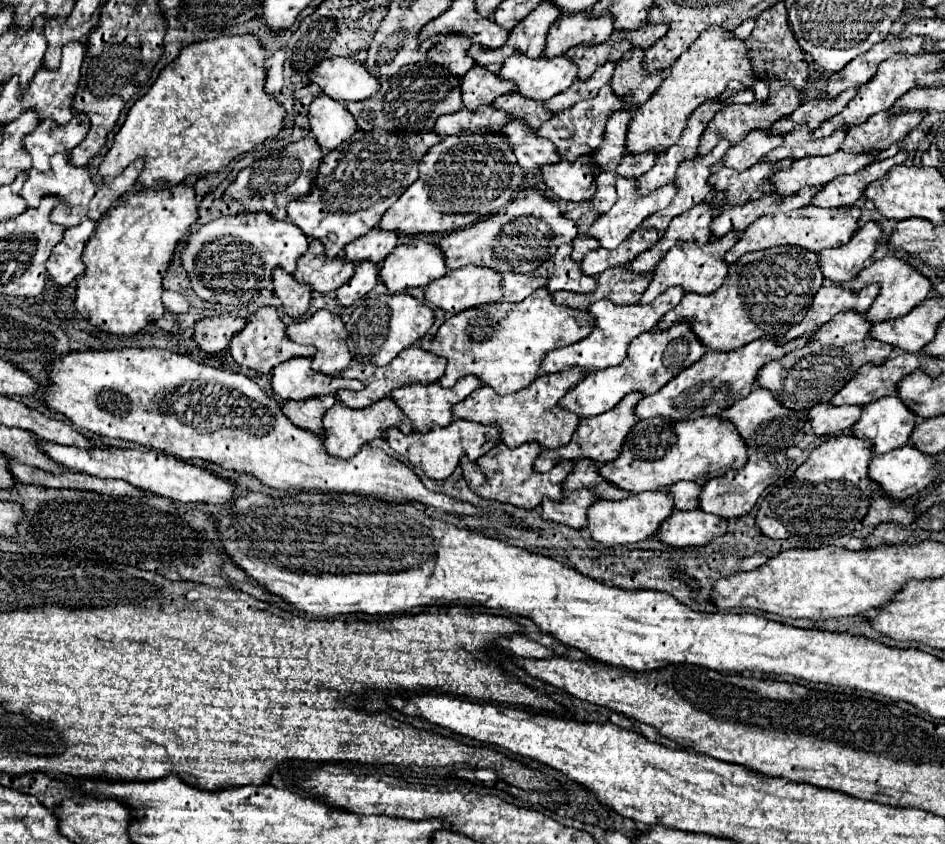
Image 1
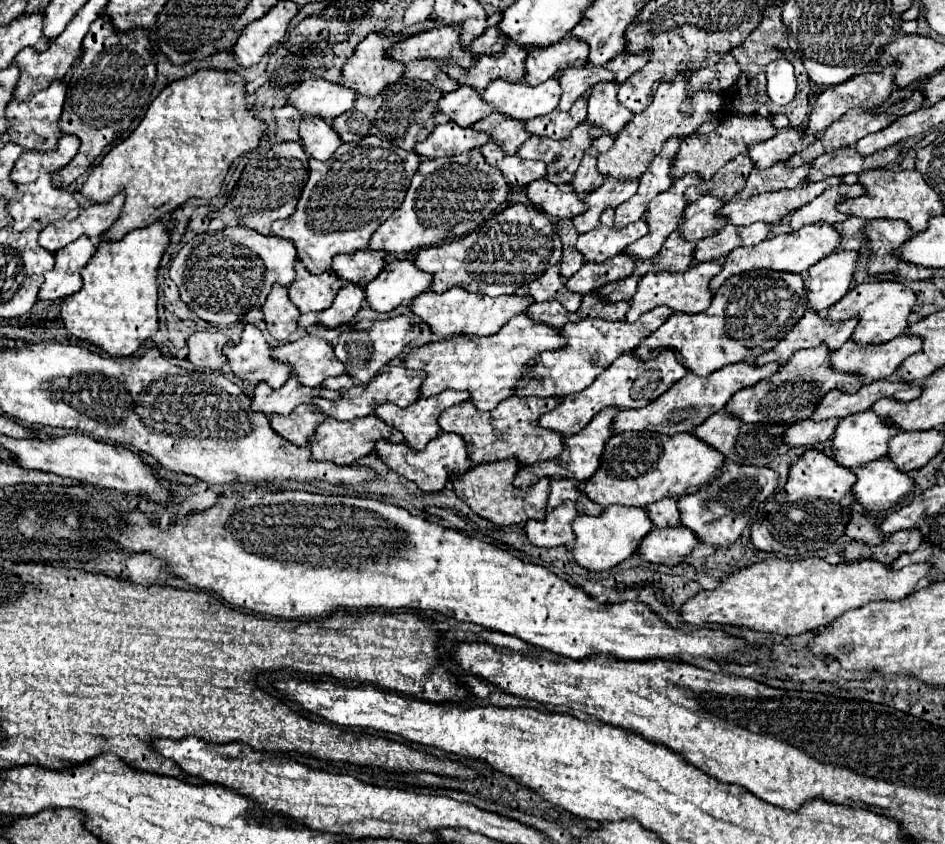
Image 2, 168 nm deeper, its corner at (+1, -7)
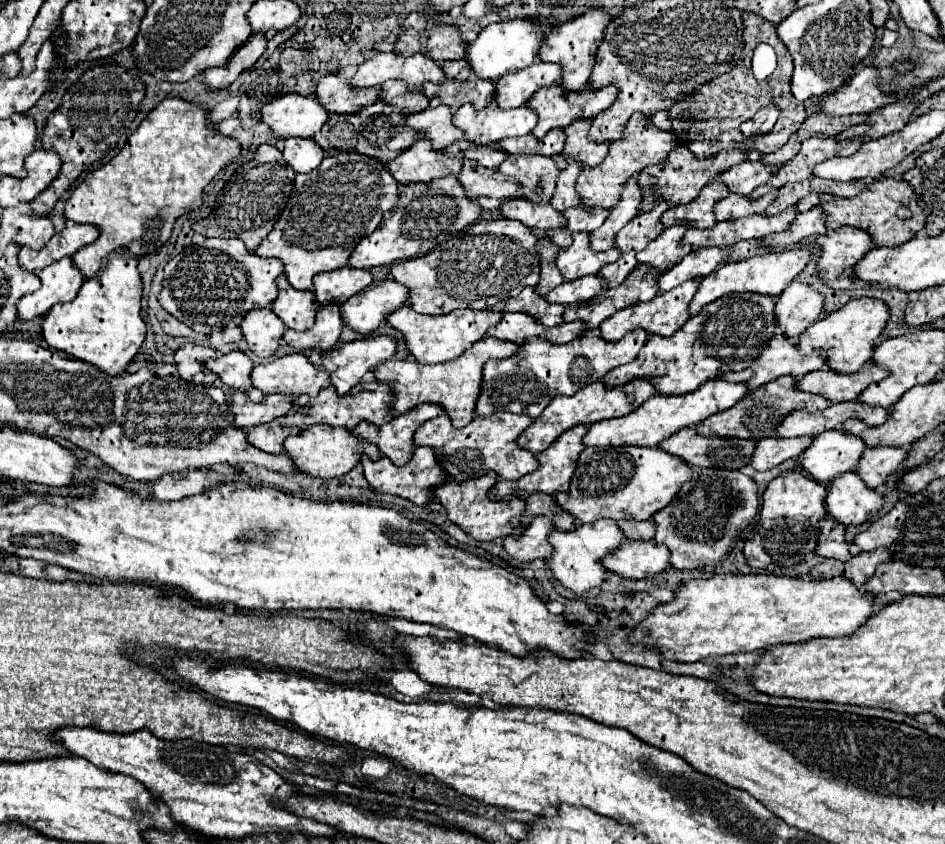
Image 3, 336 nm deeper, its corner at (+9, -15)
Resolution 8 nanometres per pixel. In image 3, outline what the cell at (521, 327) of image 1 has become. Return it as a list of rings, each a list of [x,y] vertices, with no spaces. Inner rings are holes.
[[[484,337],[472,347],[468,347],[460,357],[448,361],[448,363],[438,363],[438,365],[422,365],[416,363],[414,359],[404,359],[404,361],[384,361],[374,369],[376,381],[388,385],[394,393],[392,409],[396,413],[406,413],[414,409],[420,403],[436,403],[440,405],[446,415],[450,417],[452,425],[466,427],[474,419],[474,407],[476,407],[476,395],[480,393],[480,371],[488,359],[506,359],[516,351],[516,343],[500,341],[494,337]]]

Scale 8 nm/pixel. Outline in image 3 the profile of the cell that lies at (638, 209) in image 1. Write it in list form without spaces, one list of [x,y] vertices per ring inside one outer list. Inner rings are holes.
[[[576,233],[572,235],[572,239],[574,243],[568,249],[560,251],[554,261],[564,281],[574,281],[586,275],[594,275],[604,265],[614,263],[620,257],[620,251],[616,251],[614,247],[604,253],[596,253],[588,249],[588,233]]]

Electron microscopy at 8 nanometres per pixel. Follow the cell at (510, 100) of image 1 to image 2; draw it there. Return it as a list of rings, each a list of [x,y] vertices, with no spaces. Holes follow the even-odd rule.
[[[494,111],[492,115],[488,115],[486,119],[480,119],[474,129],[476,131],[488,131],[492,133],[494,141],[500,143],[500,147],[504,147],[504,151],[508,151],[510,155],[518,151],[518,147],[528,141],[532,135],[526,131],[524,127],[526,123],[520,119],[512,119],[504,113]]]

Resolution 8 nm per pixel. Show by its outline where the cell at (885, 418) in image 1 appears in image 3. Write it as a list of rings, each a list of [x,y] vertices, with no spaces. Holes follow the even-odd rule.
[[[826,431],[826,433],[816,435],[814,441],[810,443],[810,447],[800,453],[798,469],[816,483],[830,483],[836,475],[846,473],[846,471],[854,471],[864,449],[866,449],[866,445],[856,435],[846,435],[842,431]]]

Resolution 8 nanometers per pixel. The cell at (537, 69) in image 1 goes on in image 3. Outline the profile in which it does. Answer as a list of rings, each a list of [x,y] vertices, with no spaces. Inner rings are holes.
[[[488,105],[480,111],[474,107],[460,107],[454,111],[454,125],[464,131],[464,139],[474,145],[490,145],[504,137],[528,135],[536,127],[536,113],[524,105],[508,111],[500,111],[496,105]]]

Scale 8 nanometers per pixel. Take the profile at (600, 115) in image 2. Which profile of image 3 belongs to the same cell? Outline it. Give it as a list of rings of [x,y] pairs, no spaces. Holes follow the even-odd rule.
[[[586,119],[586,121],[576,121],[564,129],[566,143],[562,149],[562,157],[568,161],[584,163],[588,167],[596,167],[608,155],[608,147],[606,147],[606,143],[602,143],[602,145],[590,143],[588,127],[590,127],[590,123]]]

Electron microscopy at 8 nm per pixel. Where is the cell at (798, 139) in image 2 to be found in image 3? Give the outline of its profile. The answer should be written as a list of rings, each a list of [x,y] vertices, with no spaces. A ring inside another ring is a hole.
[[[744,161],[728,171],[724,171],[722,175],[718,175],[718,181],[724,183],[728,187],[730,193],[738,193],[738,195],[748,195],[752,193],[758,185],[764,185],[770,181],[770,177],[774,175],[778,167],[764,167],[760,161]]]

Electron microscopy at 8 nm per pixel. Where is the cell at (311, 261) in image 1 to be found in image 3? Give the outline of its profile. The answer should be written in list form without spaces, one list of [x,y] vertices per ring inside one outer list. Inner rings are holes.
[[[284,275],[276,279],[278,285],[278,297],[272,303],[272,311],[282,319],[282,323],[288,329],[304,331],[312,327],[314,315],[318,311],[318,303],[314,301],[312,291],[296,291]]]

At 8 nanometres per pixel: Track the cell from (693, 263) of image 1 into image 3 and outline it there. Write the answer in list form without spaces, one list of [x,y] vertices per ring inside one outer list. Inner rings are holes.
[[[692,279],[688,283],[682,283],[680,287],[674,287],[672,291],[664,293],[664,295],[658,295],[654,297],[652,301],[648,303],[636,303],[636,307],[626,307],[624,311],[616,311],[616,315],[612,315],[612,319],[606,319],[598,331],[600,331],[600,337],[606,339],[606,341],[620,341],[628,331],[634,331],[634,329],[644,329],[646,333],[650,335],[660,335],[660,337],[670,337],[674,331],[678,331],[688,319],[688,305],[694,297],[698,289],[698,281]]]

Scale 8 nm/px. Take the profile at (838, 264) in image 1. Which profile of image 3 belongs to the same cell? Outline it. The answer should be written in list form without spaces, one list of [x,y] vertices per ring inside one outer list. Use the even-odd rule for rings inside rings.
[[[794,279],[782,291],[782,297],[776,299],[774,317],[784,337],[798,337],[822,319],[822,295],[814,287]]]

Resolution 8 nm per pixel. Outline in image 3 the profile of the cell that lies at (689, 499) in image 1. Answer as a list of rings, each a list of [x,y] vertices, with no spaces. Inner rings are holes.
[[[618,521],[618,527],[622,529],[626,539],[650,541],[652,535],[654,535],[652,521]]]

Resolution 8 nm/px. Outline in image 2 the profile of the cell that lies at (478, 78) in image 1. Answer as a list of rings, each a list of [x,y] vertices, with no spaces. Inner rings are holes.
[[[462,85],[460,89],[440,97],[440,111],[444,111],[460,127],[472,127],[478,119],[492,113],[492,103],[484,103],[480,93],[468,85]]]

